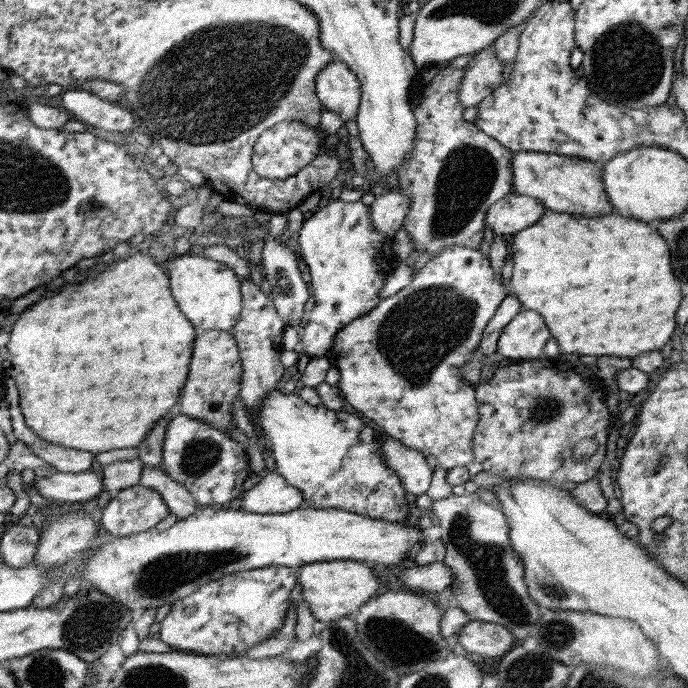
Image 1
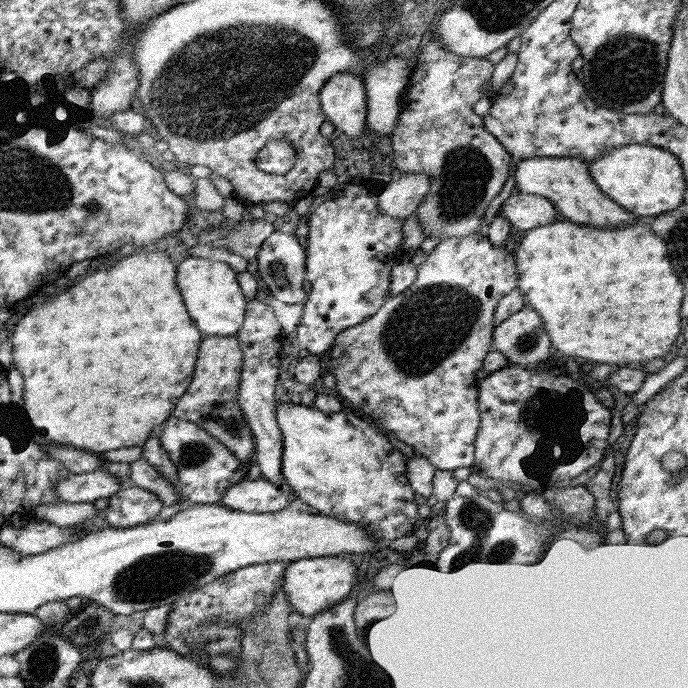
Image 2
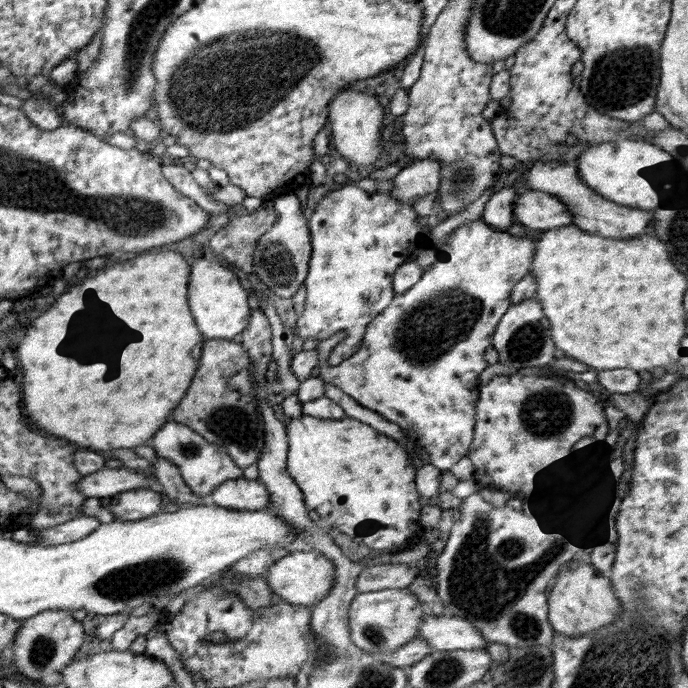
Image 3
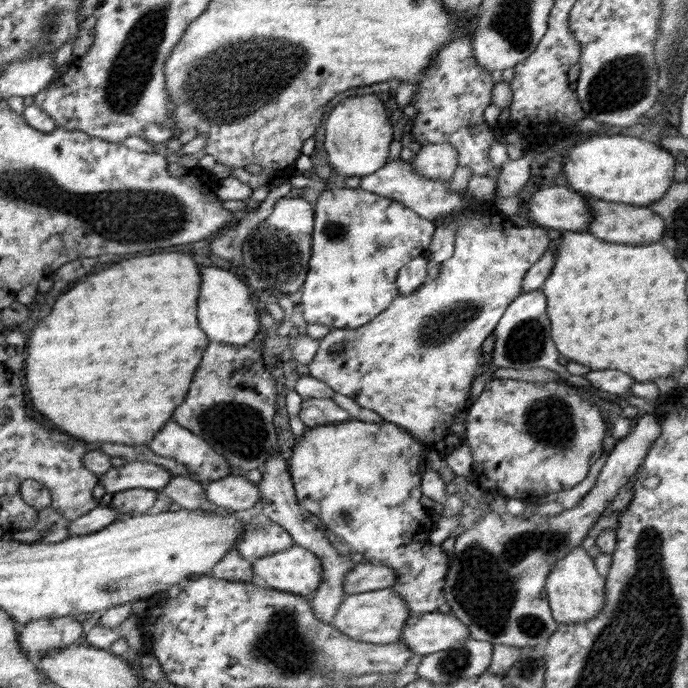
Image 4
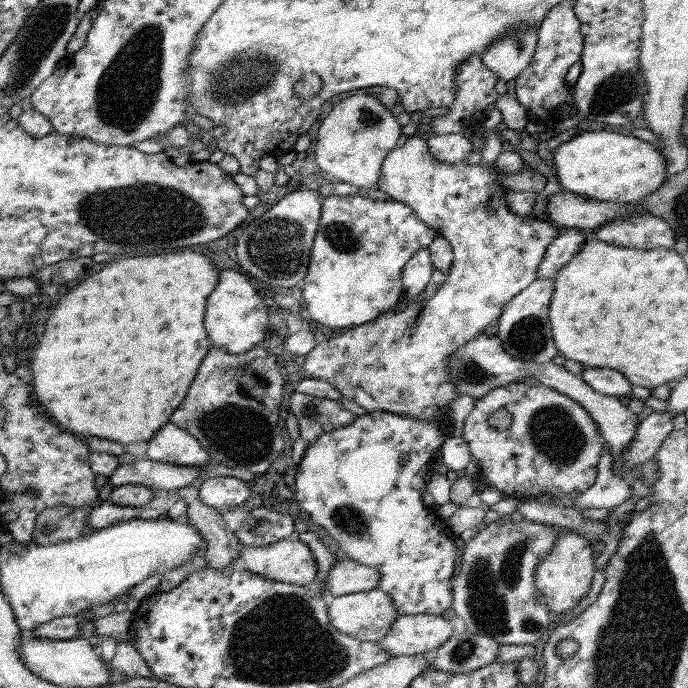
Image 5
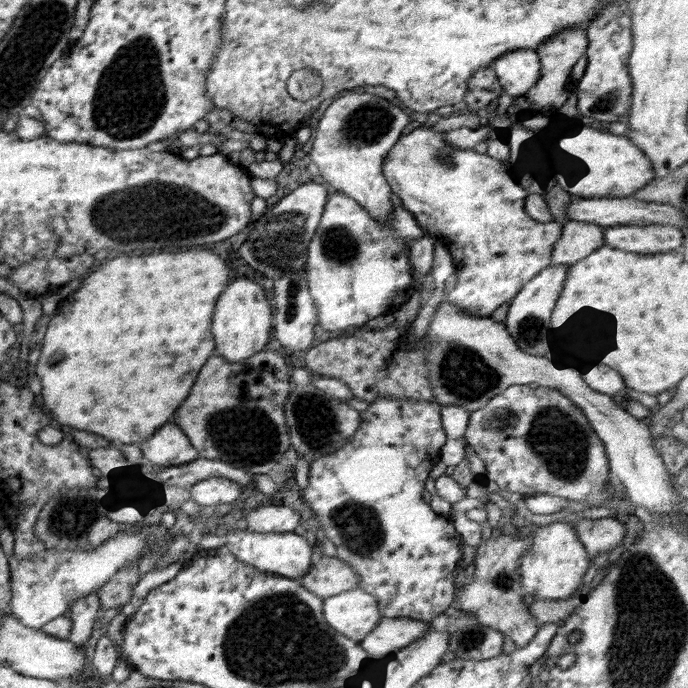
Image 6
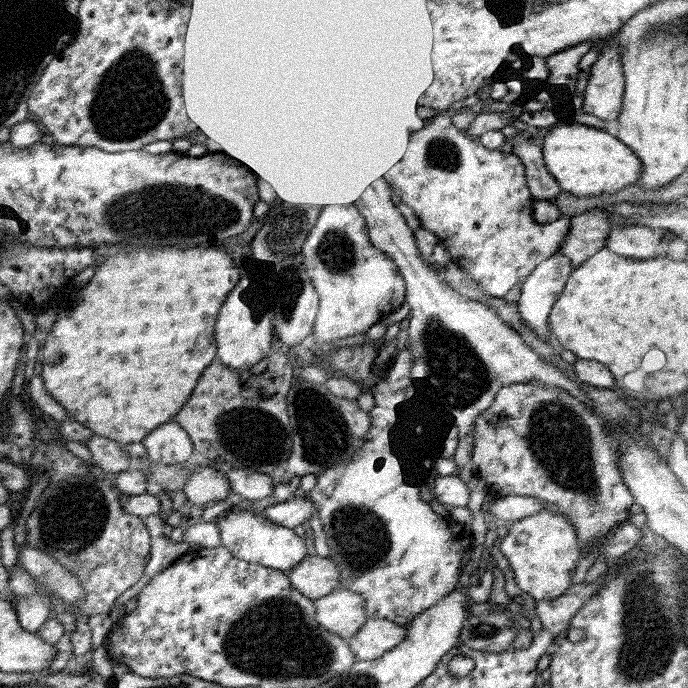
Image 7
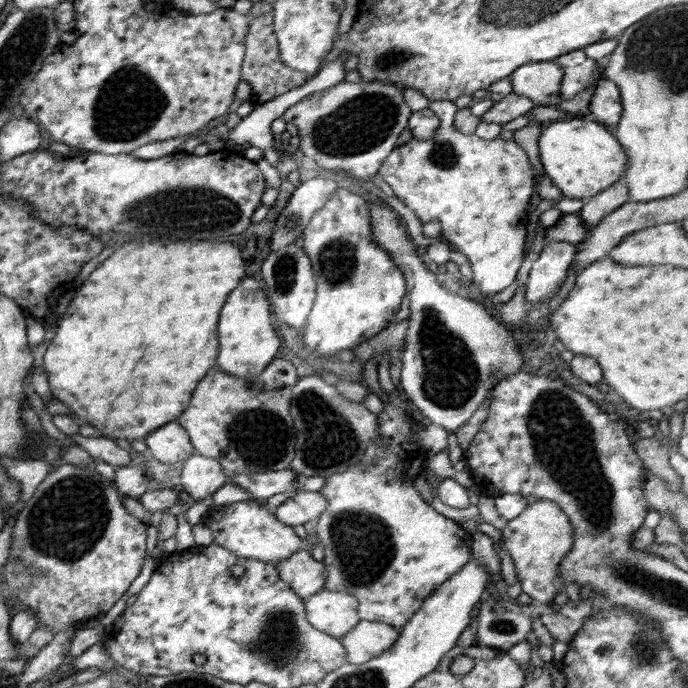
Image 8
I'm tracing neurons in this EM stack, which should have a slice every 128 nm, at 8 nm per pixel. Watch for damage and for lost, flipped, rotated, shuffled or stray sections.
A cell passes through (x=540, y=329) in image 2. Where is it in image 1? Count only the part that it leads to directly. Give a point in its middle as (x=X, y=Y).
(x=524, y=338)

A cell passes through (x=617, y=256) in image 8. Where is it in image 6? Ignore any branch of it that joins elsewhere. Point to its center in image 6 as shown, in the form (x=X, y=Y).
(x=635, y=239)

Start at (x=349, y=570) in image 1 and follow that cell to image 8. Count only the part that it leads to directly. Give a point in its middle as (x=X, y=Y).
(x=251, y=530)

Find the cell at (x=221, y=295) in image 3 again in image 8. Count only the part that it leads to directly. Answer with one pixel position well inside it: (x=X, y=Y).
(x=249, y=344)

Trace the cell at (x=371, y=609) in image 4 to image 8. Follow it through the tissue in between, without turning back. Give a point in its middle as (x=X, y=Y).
(x=336, y=614)

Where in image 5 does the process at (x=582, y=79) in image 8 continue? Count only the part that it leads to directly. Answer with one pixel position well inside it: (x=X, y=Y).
(x=543, y=89)

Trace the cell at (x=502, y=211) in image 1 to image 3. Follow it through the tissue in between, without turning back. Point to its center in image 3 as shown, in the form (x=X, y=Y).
(x=536, y=209)

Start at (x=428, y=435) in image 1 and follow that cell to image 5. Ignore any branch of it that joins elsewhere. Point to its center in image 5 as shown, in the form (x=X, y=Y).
(x=396, y=364)

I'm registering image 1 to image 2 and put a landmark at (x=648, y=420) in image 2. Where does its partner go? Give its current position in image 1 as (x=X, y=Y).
(x=648, y=420)

